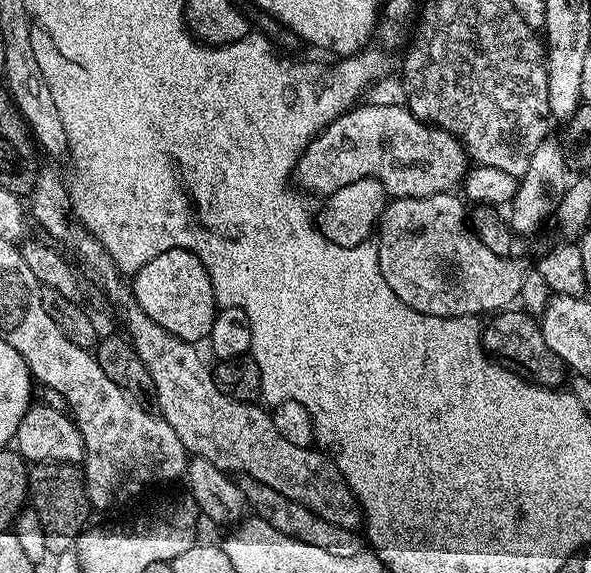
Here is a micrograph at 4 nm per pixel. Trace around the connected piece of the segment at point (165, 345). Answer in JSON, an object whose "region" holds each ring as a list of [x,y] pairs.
{"region":[[[44,170],[35,185],[32,186],[31,189],[31,205],[29,201],[29,209],[32,215],[32,218],[37,219],[38,223],[42,225],[42,227],[55,239],[69,245],[74,251],[79,255],[80,259],[90,267],[92,273],[97,277],[98,281],[103,285],[105,289],[106,295],[116,303],[117,306],[121,309],[121,315],[123,317],[123,321],[125,323],[125,327],[127,329],[126,334],[128,335],[129,342],[133,349],[136,351],[139,359],[143,361],[145,367],[147,367],[147,371],[149,371],[152,377],[153,387],[155,389],[156,397],[157,397],[157,405],[158,412],[160,416],[165,420],[171,427],[173,427],[173,431],[177,433],[178,439],[180,439],[183,446],[188,451],[188,454],[192,456],[201,457],[209,460],[213,463],[214,466],[217,466],[218,469],[222,470],[231,475],[238,476],[247,476],[251,477],[255,481],[261,483],[263,486],[272,487],[275,491],[280,491],[281,495],[285,495],[286,498],[293,499],[297,503],[301,503],[303,506],[308,506],[310,510],[313,510],[315,514],[321,519],[325,519],[326,522],[333,523],[334,526],[343,527],[345,530],[353,530],[357,531],[362,528],[362,525],[365,521],[365,513],[362,509],[362,506],[355,498],[355,494],[352,489],[348,485],[348,481],[344,477],[344,473],[340,471],[340,468],[337,467],[336,463],[330,456],[319,450],[318,448],[303,448],[299,447],[295,443],[290,443],[289,439],[286,439],[285,435],[282,435],[281,431],[277,430],[277,425],[274,420],[274,416],[267,410],[267,412],[259,407],[258,404],[252,402],[245,402],[234,400],[232,397],[225,395],[224,392],[221,392],[220,388],[217,387],[214,372],[212,368],[203,361],[200,353],[196,350],[198,349],[192,342],[183,341],[180,337],[173,336],[171,332],[165,331],[163,327],[161,327],[157,322],[150,319],[149,315],[147,315],[144,309],[136,303],[135,295],[132,293],[130,286],[124,281],[122,274],[119,272],[119,269],[112,261],[112,257],[109,255],[107,251],[101,246],[100,241],[93,236],[86,228],[80,225],[77,221],[70,218],[70,192],[68,186],[65,181],[55,173],[51,171]]]}

